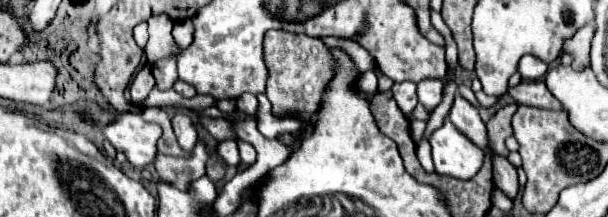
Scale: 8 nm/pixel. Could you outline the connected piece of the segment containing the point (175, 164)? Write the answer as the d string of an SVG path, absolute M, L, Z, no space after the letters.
M202 143L196 145L196 151L190 159L170 157L170 155L162 155L162 153L158 153L154 159L154 167L156 167L160 179L170 181L172 185L178 185L178 189L186 189L186 185L190 185L190 181L202 177L204 165L206 165L206 147Z

